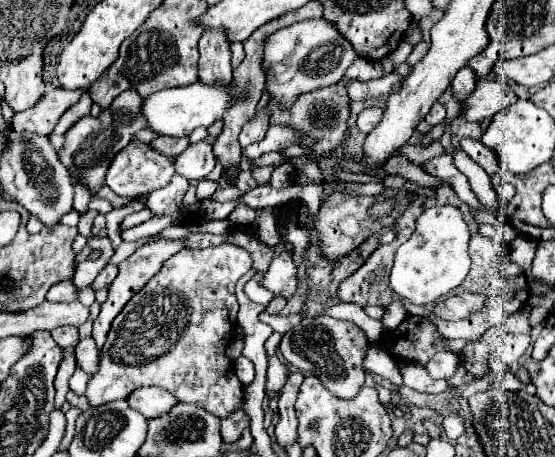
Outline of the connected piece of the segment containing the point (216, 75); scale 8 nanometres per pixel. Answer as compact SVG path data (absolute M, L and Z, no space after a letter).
M222 29L205 31L198 42L198 81L204 85L226 87L232 83L230 43Z

